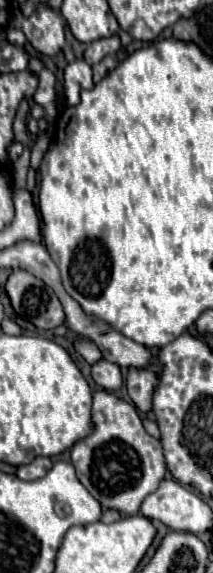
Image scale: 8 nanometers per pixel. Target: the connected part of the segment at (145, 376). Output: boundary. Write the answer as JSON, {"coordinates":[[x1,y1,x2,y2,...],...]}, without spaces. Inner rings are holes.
{"coordinates":[[130,368,126,374,126,388,128,396,136,404,140,412,150,412,152,410,152,394,156,392,158,386,158,374,152,370,136,370]]}

